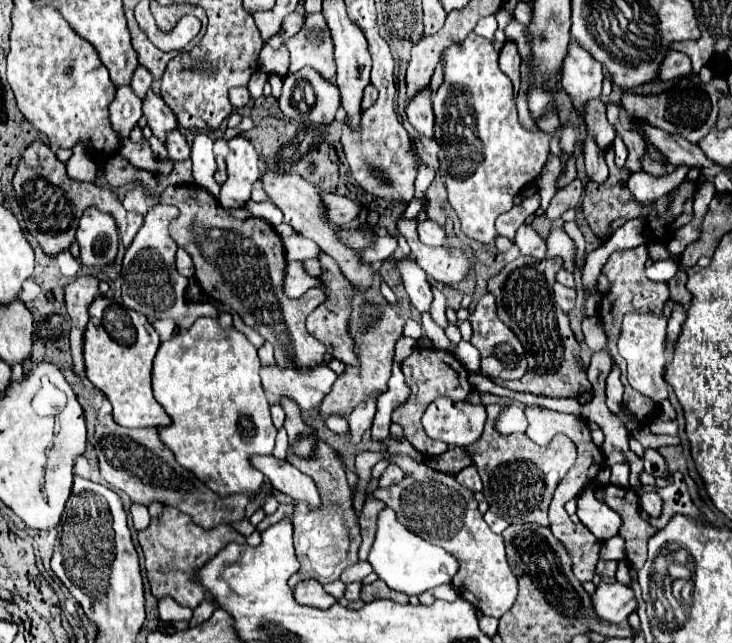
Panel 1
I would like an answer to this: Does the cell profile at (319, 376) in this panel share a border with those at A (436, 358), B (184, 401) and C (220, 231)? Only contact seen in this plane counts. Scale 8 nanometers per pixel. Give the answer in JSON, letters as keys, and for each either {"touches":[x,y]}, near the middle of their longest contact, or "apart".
{"A":"apart","B":{"touches":[261,382]},"C":{"touches":[299,368]}}

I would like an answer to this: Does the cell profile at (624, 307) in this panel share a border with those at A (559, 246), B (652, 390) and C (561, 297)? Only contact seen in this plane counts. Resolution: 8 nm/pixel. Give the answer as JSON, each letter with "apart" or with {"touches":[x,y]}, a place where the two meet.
{"A":"apart","B":{"touches":[622,321]},"C":"apart"}

